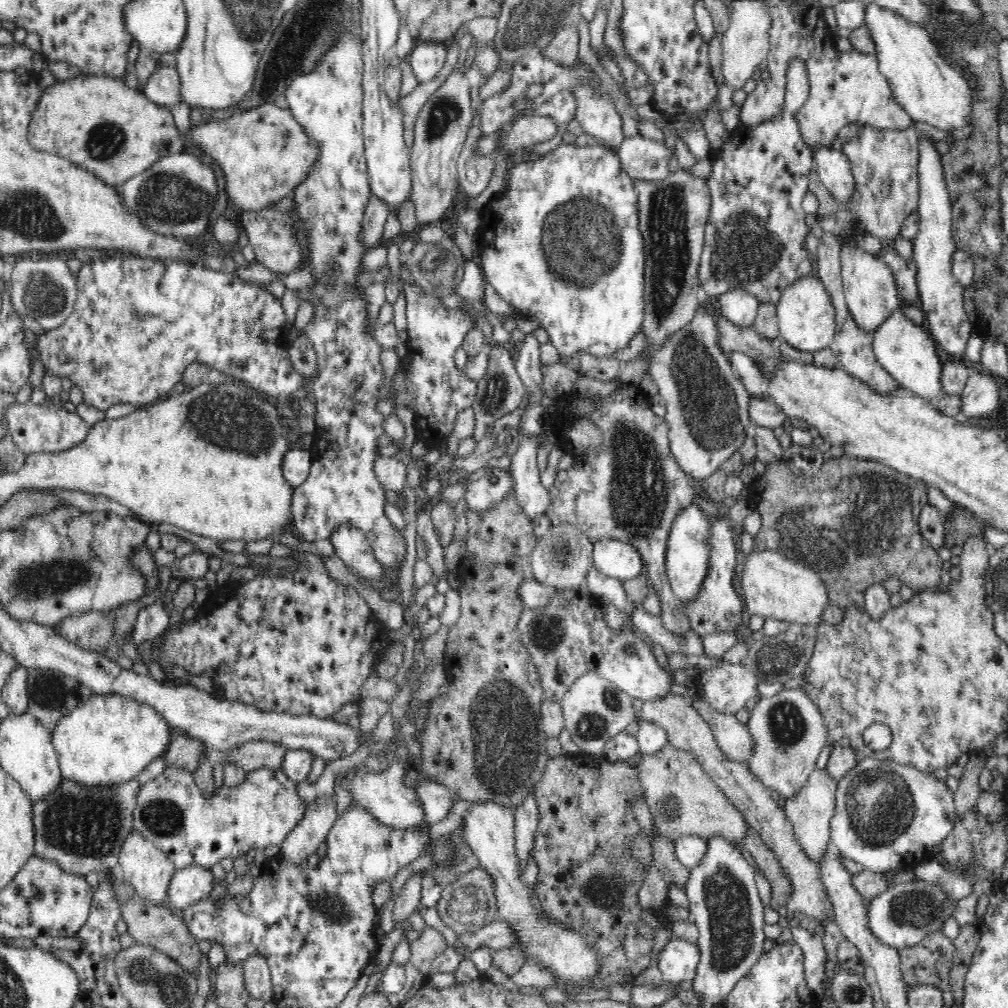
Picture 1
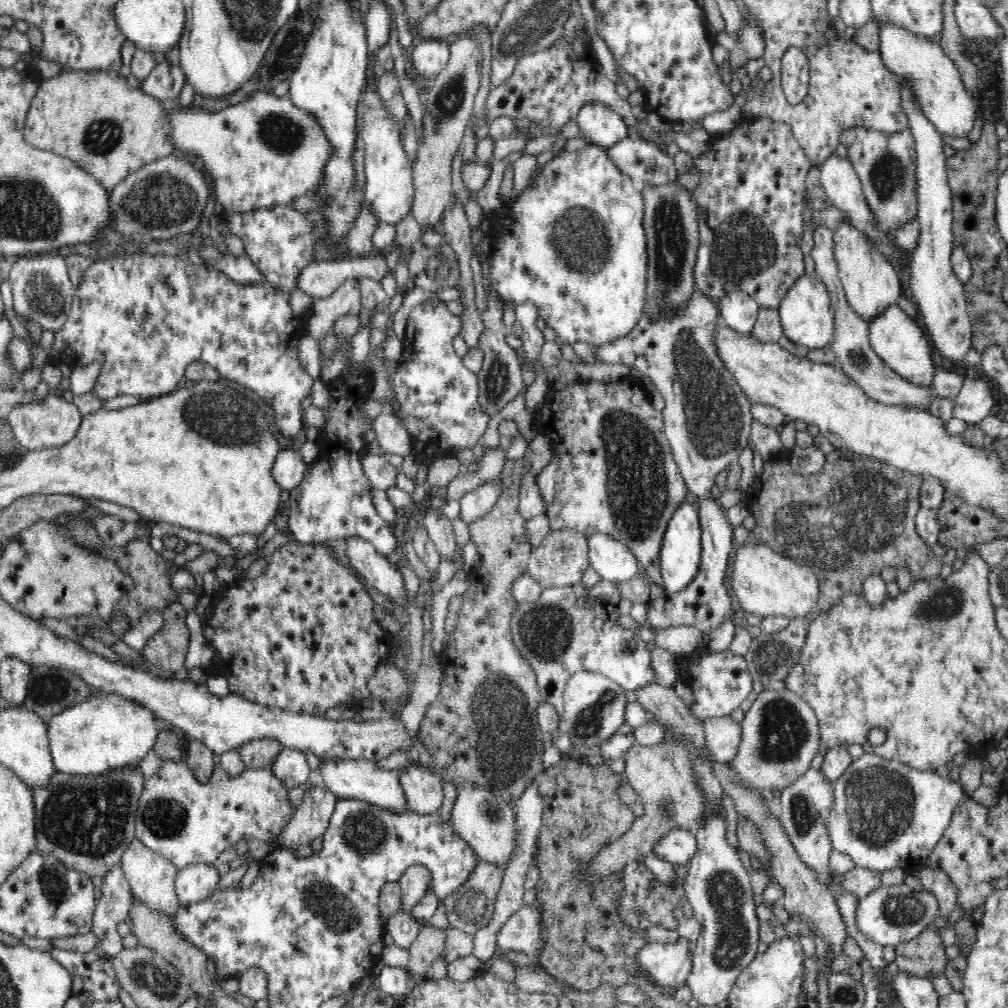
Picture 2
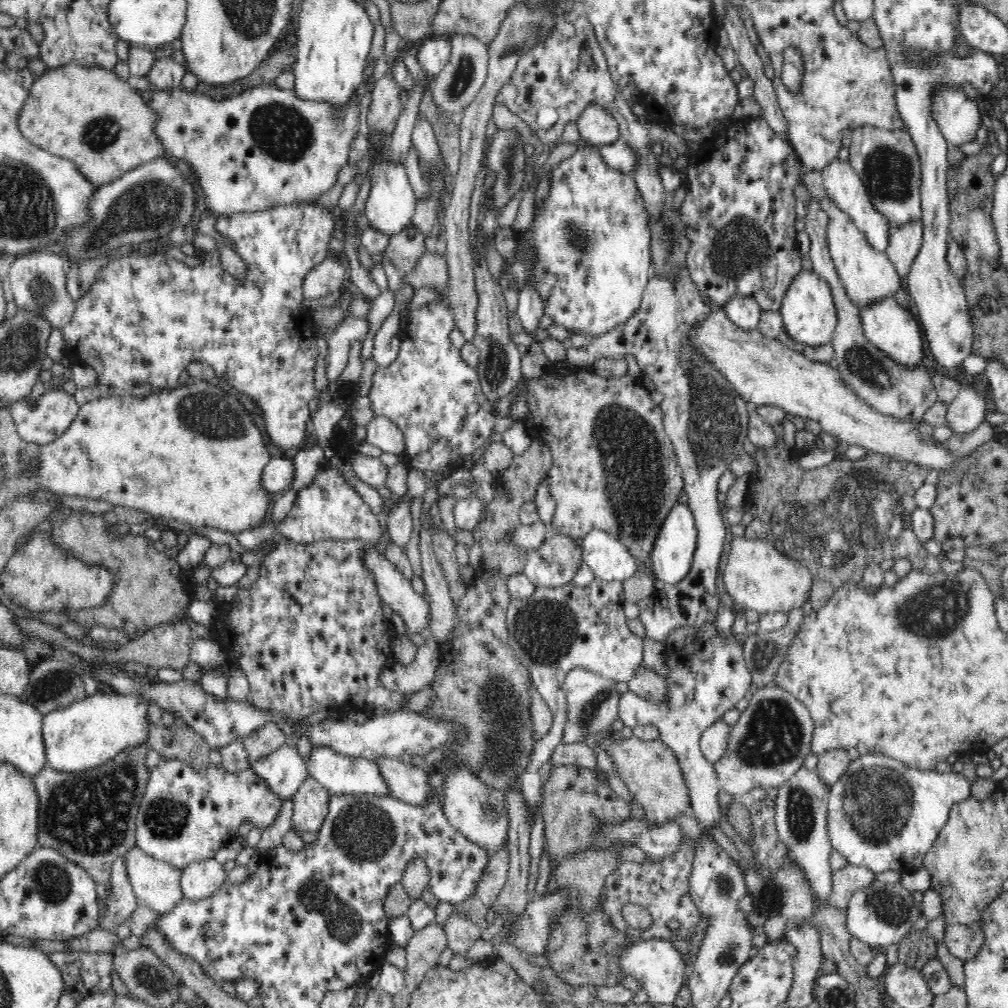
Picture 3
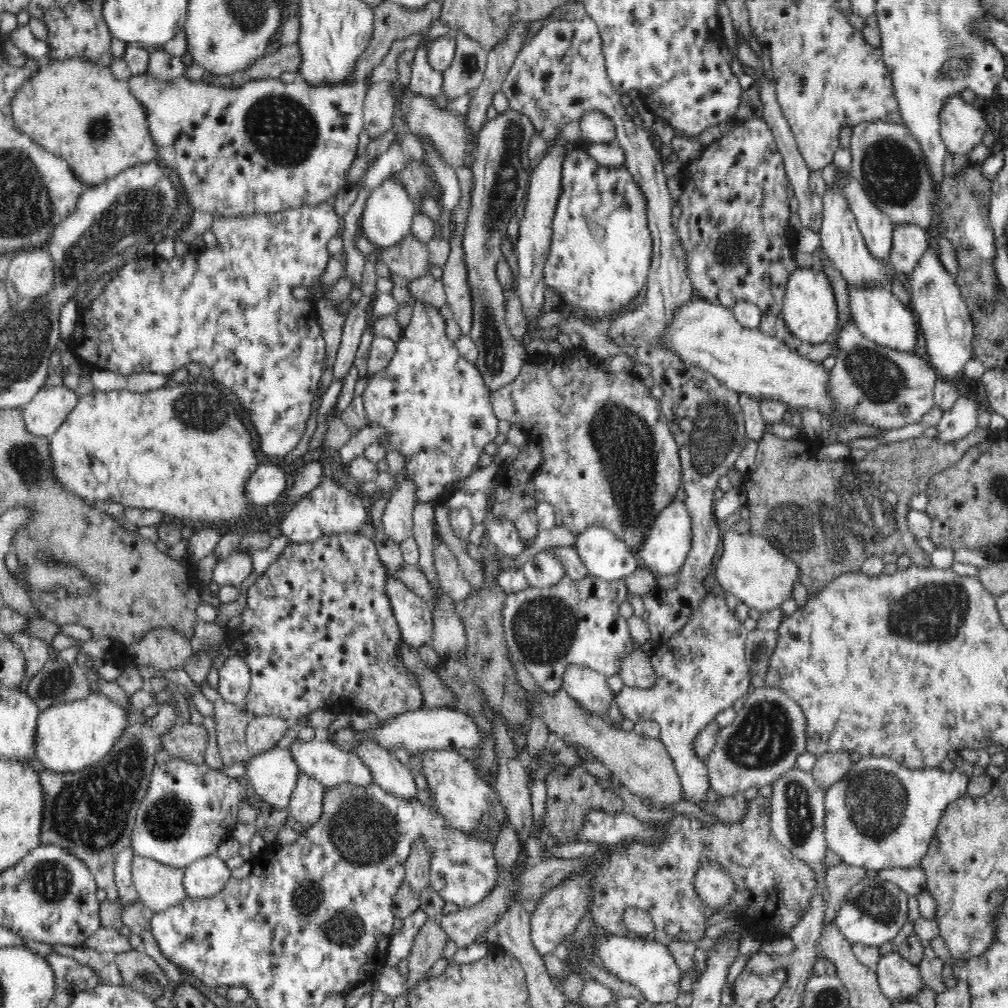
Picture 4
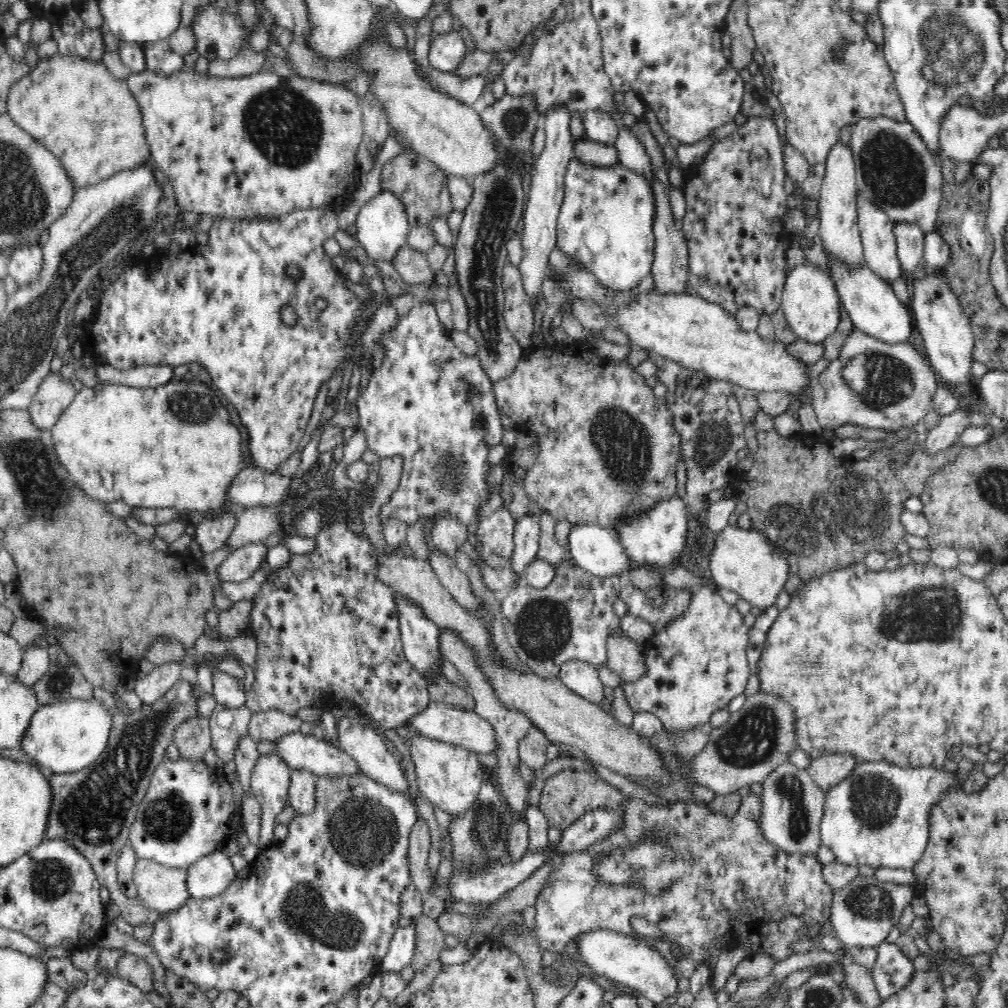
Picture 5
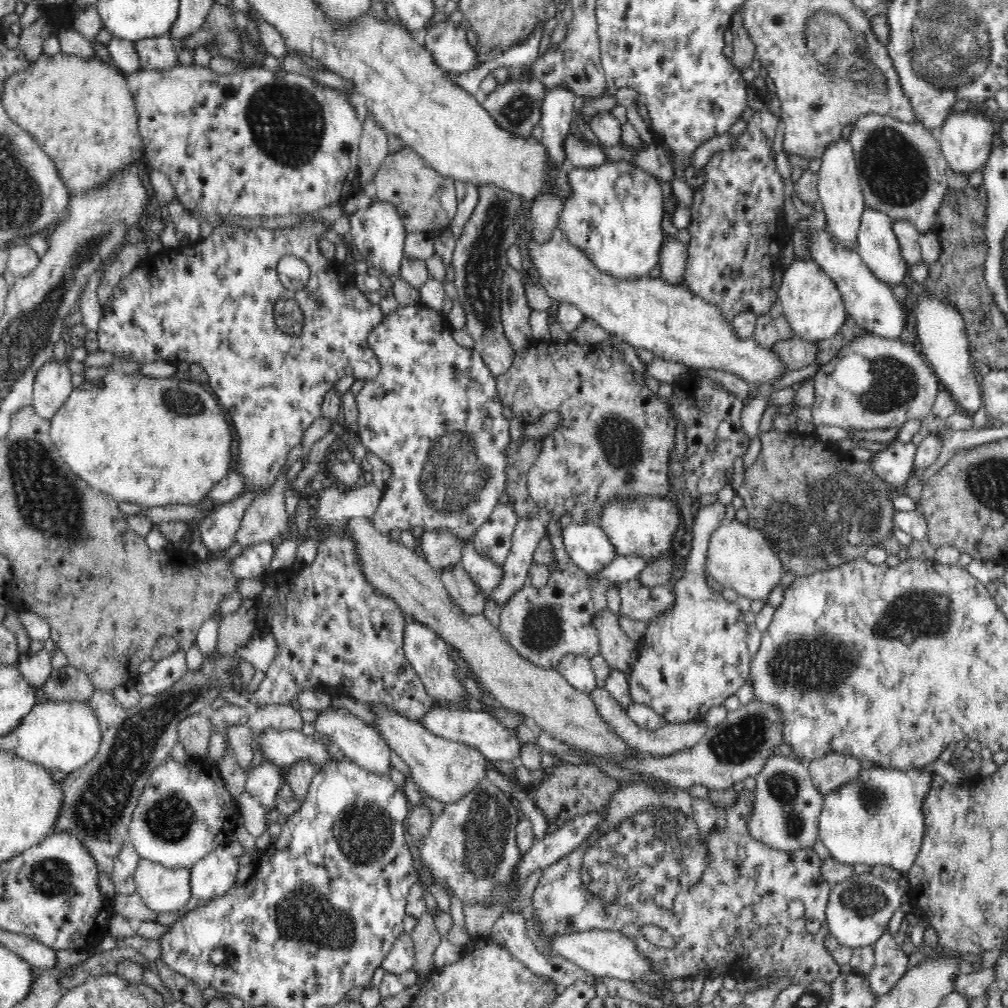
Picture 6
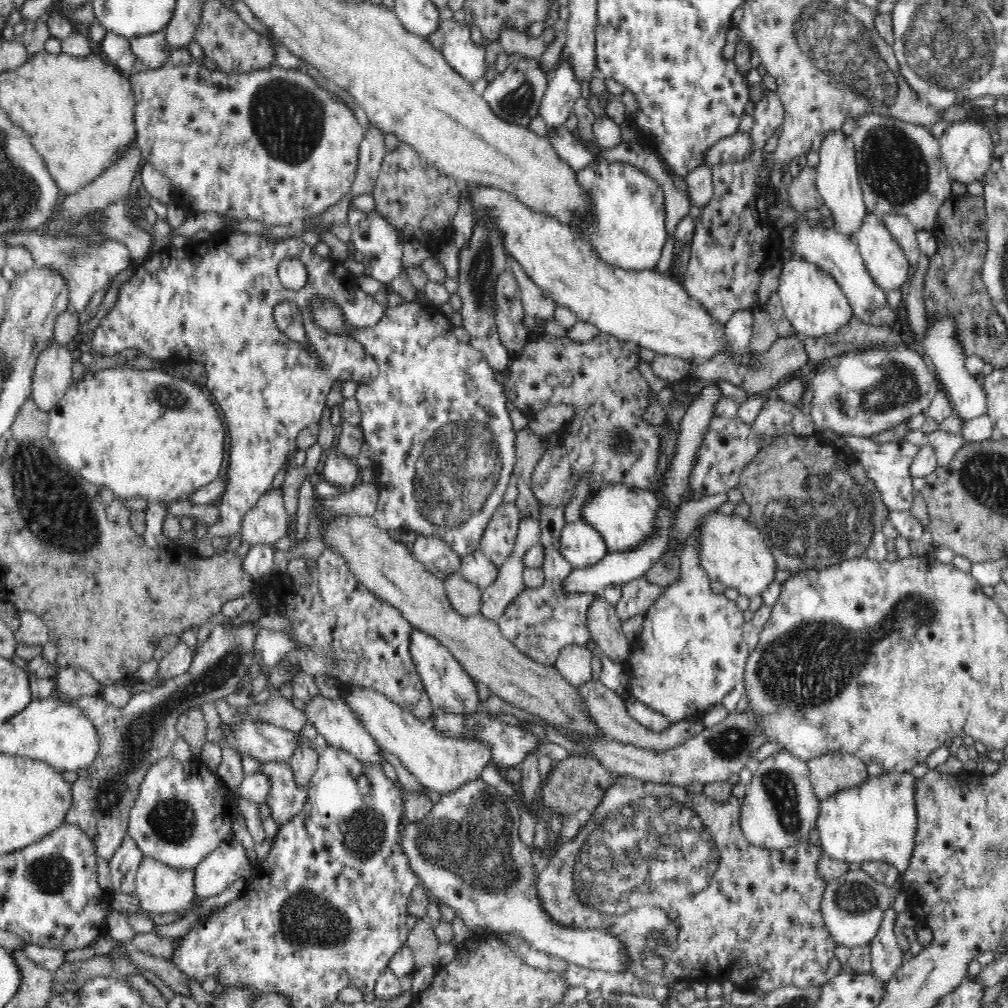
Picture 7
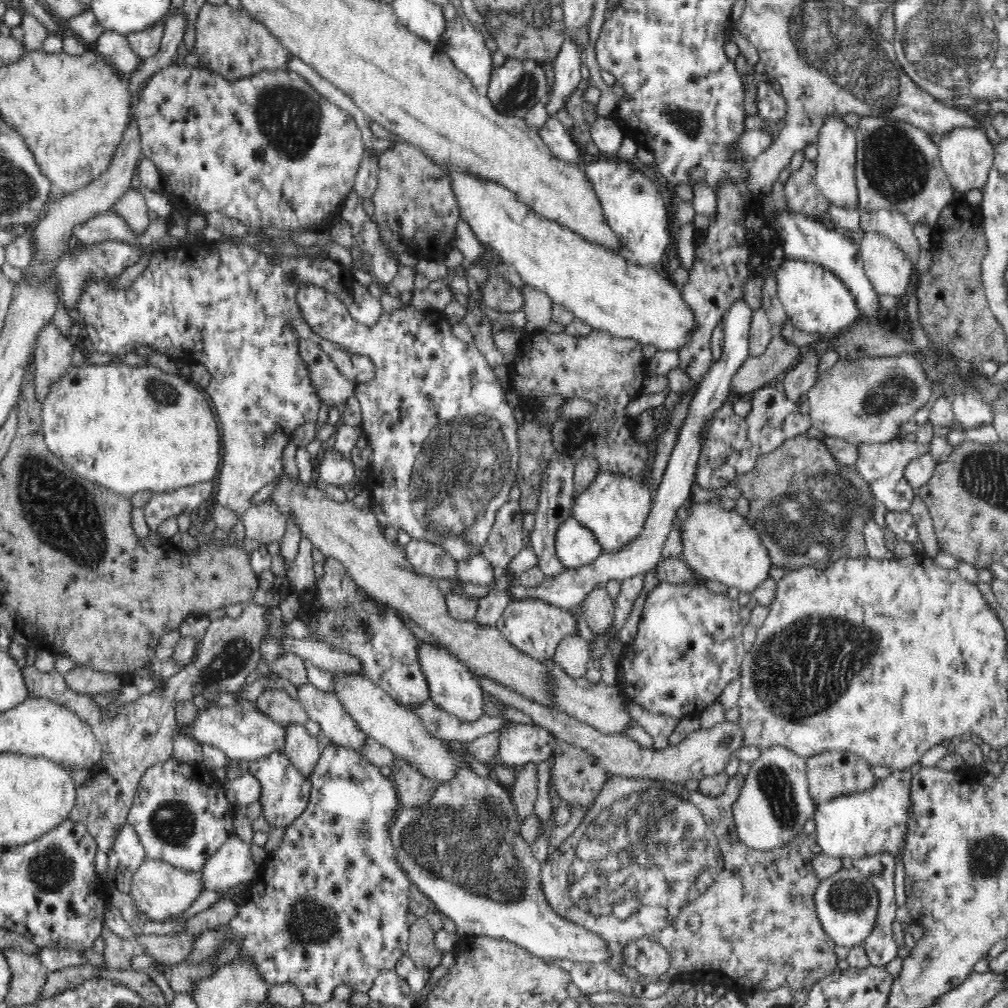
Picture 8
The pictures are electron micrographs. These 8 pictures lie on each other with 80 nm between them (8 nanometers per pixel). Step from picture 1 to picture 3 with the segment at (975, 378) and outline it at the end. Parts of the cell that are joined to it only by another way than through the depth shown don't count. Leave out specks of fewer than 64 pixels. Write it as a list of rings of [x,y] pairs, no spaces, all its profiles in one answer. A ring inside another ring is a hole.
[[[962,385],[956,398],[950,402],[946,413],[946,424],[955,431],[954,435],[972,432],[986,418],[986,396],[976,388]]]

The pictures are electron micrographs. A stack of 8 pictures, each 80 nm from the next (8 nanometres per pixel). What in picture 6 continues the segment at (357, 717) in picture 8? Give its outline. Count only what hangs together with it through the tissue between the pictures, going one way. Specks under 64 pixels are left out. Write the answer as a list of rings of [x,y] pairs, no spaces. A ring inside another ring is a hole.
[[[380,710],[376,712],[376,720],[379,736],[384,736],[390,750],[398,752],[400,758],[410,766],[413,781],[426,796],[442,804],[452,804],[485,778],[489,761],[471,745],[436,736],[428,732],[420,721],[402,716],[399,712]]]

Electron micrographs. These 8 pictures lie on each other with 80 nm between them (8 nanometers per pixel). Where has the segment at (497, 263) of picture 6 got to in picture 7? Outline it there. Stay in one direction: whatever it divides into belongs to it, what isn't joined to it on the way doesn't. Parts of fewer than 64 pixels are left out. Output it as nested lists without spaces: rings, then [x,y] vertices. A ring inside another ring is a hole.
[[[475,224],[467,245],[470,248],[460,249],[460,260],[457,268],[459,291],[457,294],[462,300],[460,313],[463,327],[471,336],[468,343],[483,354],[484,360],[487,360],[487,363],[495,371],[507,370],[513,356],[502,345],[496,326],[496,318],[494,318],[494,284],[496,284],[496,278],[500,276],[508,264],[508,257],[501,245],[501,234],[491,224],[486,224],[486,226]]]

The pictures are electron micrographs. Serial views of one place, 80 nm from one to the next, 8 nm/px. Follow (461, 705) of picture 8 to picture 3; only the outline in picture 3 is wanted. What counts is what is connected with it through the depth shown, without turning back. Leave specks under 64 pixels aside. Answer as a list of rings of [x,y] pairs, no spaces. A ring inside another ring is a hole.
[[[376,546],[366,554],[366,565],[374,571],[379,586],[380,597],[393,608],[406,624],[410,632],[422,632],[426,628],[430,615],[428,603],[420,593],[416,593],[410,580],[394,568]]]

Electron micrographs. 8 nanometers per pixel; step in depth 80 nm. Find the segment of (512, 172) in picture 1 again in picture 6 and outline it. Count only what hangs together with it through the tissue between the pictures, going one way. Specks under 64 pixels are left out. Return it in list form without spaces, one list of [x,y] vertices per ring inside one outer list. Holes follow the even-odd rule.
[[[608,160],[606,164],[594,167],[569,166],[567,172],[571,195],[563,204],[562,215],[557,228],[562,229],[568,241],[584,250],[588,258],[610,276],[636,280],[636,276],[647,274],[659,264],[664,232],[664,196],[656,178],[644,169],[622,160]]]

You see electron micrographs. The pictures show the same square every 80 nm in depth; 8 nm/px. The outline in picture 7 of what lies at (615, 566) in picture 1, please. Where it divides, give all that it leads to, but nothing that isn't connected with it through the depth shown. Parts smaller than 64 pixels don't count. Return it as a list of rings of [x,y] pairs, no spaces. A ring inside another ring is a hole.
[[[583,521],[566,523],[560,536],[560,550],[573,568],[588,568],[608,554],[600,532]]]

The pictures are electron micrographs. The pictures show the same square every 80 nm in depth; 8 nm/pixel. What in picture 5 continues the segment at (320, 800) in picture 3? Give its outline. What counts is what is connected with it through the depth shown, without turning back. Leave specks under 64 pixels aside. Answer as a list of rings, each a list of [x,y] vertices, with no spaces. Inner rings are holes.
[[[305,768],[291,770],[288,803],[297,814],[312,814],[314,812],[316,780],[318,777]]]

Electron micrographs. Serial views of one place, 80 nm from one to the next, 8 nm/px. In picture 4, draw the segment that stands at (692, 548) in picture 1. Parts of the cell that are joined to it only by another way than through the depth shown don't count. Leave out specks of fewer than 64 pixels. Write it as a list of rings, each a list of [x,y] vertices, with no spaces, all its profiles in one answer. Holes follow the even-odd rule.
[[[674,500],[658,513],[650,525],[649,532],[640,542],[640,548],[633,550],[633,554],[640,561],[641,566],[662,576],[676,576],[682,570],[686,556],[692,546],[691,517],[684,502]]]

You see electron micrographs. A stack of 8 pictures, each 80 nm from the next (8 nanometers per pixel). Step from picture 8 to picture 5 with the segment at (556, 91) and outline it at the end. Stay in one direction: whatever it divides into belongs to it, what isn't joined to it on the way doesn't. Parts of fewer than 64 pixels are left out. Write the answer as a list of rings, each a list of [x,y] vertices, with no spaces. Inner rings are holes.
[[[559,105],[551,109],[544,118],[546,134],[545,147],[536,160],[536,168],[532,172],[532,184],[526,193],[527,203],[523,210],[523,218],[520,226],[522,246],[522,260],[518,267],[521,274],[524,292],[530,301],[535,302],[540,296],[542,280],[545,276],[545,260],[552,248],[557,244],[557,220],[561,204],[565,195],[565,172],[569,160],[574,157],[574,138],[570,135],[570,121],[572,113]]]

